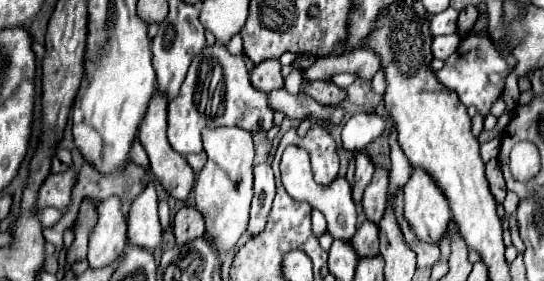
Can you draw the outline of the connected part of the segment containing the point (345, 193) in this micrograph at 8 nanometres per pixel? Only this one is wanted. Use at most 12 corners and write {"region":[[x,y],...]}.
{"region":[[308,152],[281,157],[285,191],[319,209],[335,239],[357,231],[357,207],[343,177],[319,185]]}

